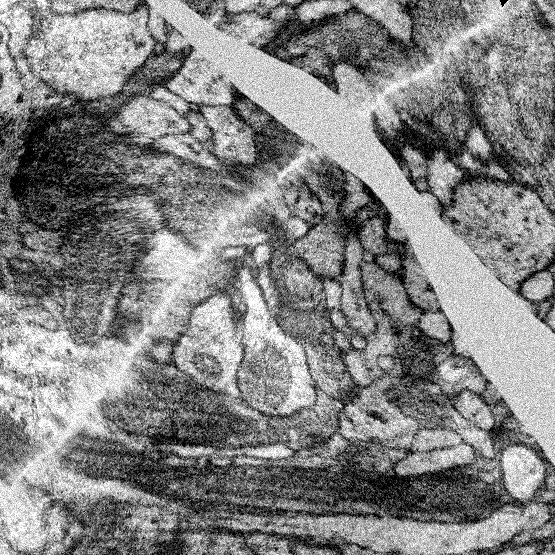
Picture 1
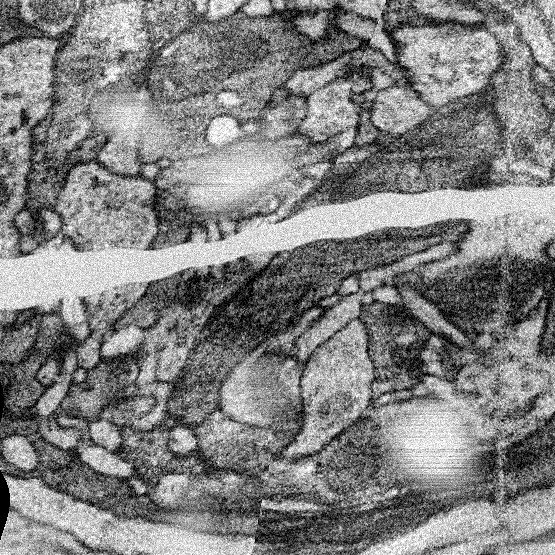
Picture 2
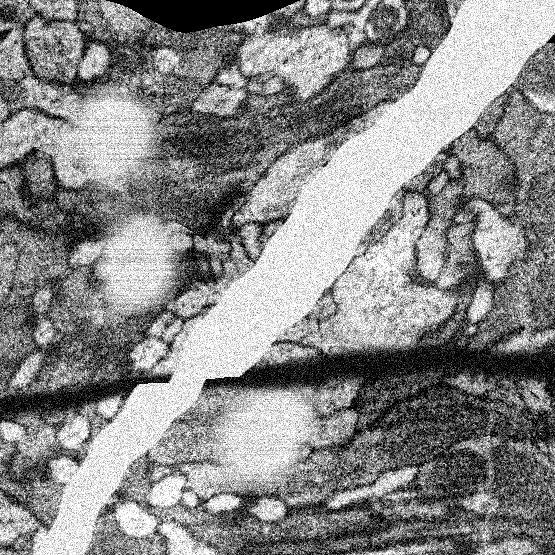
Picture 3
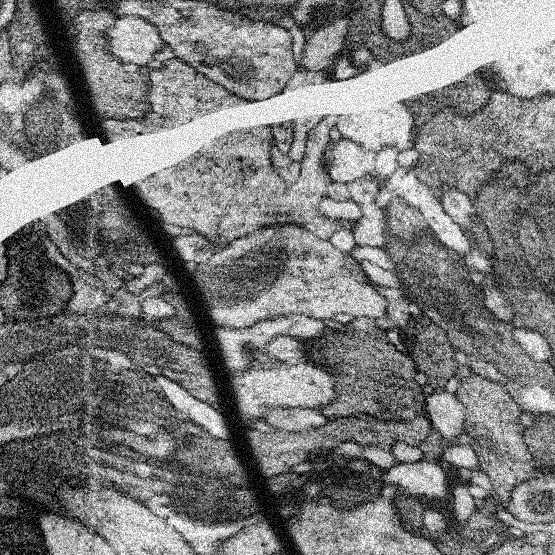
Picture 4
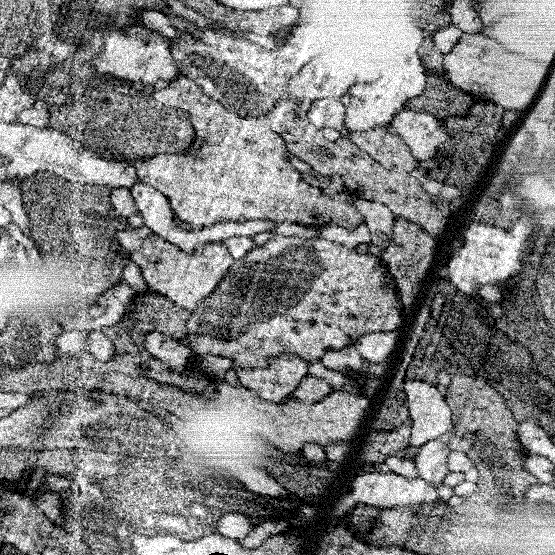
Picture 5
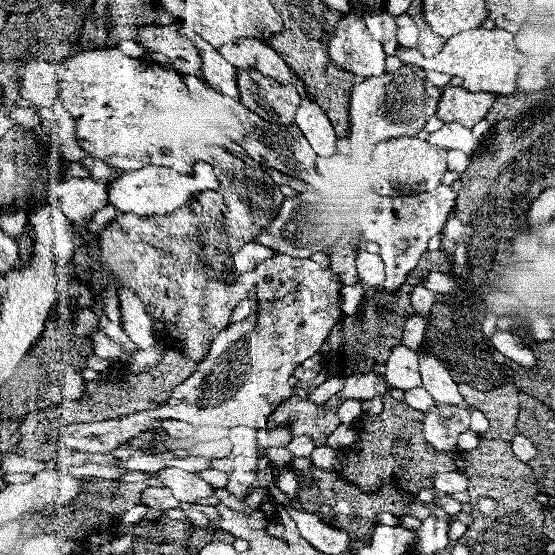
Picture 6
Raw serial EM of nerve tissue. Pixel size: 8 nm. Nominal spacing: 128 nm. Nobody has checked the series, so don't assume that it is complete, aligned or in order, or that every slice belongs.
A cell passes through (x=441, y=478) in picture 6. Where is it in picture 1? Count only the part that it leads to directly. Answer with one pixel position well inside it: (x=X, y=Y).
(x=398, y=404)

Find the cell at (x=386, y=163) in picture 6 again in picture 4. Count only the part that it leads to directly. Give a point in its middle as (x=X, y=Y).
(x=387, y=159)

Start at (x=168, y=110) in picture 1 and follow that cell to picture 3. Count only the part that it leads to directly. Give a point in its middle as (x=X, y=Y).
(x=437, y=184)

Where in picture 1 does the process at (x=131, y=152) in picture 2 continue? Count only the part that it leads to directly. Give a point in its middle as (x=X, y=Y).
(x=478, y=143)

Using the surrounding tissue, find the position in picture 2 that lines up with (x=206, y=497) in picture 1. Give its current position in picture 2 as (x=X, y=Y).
(x=355, y=542)

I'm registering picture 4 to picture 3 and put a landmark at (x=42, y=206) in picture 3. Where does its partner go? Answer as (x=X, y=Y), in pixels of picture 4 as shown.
(x=485, y=126)

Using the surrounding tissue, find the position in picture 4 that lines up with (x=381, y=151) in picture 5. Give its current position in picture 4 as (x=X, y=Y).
(x=378, y=139)

